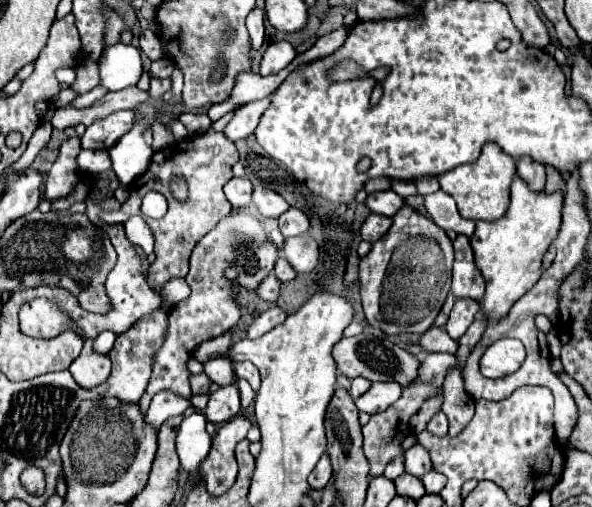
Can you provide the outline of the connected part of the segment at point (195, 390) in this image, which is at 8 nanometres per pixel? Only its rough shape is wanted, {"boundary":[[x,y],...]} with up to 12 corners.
{"boundary":[[190,374],[192,394],[208,394],[210,378]]}

